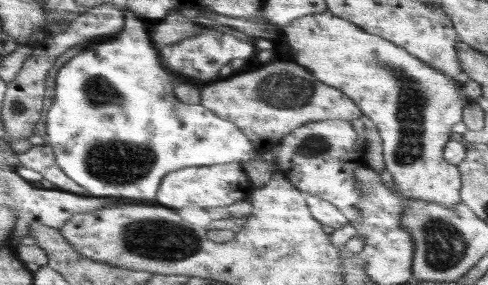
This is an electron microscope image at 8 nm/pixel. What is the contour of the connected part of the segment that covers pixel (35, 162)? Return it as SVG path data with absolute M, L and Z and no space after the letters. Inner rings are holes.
M48 143L39 146L32 146L30 150L17 154L19 165L38 171L44 179L54 183L56 187L82 195L82 187L78 187L68 175L66 175L55 161L52 147Z

